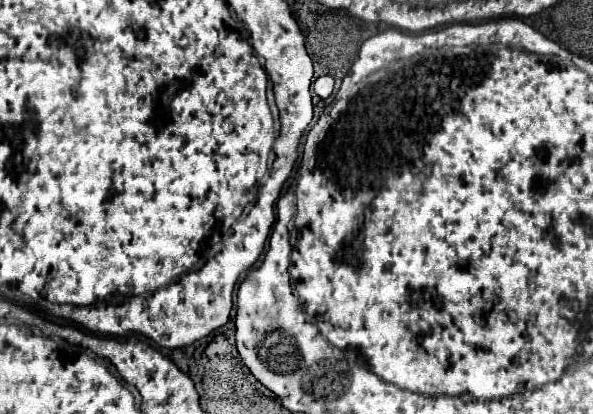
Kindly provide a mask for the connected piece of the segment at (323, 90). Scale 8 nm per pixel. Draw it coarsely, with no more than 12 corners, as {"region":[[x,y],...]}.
{"region":[[320,76],[314,82],[314,92],[328,98],[334,88],[332,76]]}

